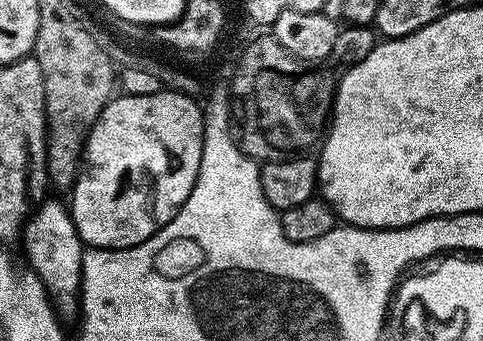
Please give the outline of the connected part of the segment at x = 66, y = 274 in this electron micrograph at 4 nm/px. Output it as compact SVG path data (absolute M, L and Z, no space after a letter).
M51 199L41 201L32 216L24 222L23 241L24 253L28 256L27 268L44 285L56 316L64 323L75 322L80 311L80 276L86 246L72 221L69 206Z

